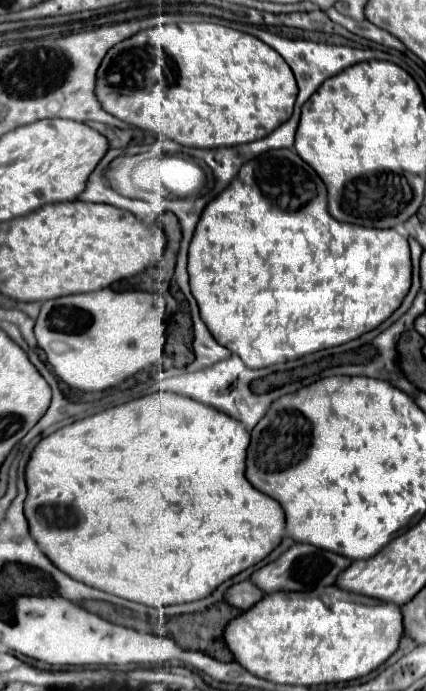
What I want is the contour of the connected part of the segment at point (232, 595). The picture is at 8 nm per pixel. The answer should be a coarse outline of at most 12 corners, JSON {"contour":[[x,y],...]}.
{"contour":[[252,582],[230,586],[224,600],[248,610],[264,596]]}

